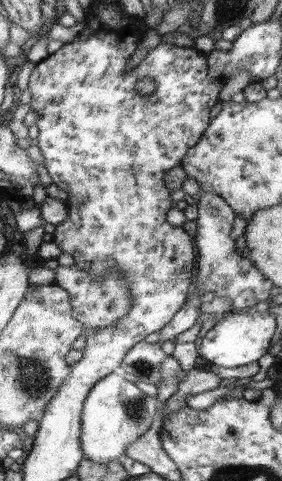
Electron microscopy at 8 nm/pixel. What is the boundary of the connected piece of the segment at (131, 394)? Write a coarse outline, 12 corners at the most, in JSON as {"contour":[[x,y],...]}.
{"contour":[[102,378],[82,410],[83,454],[121,460],[151,430],[157,400]]}

